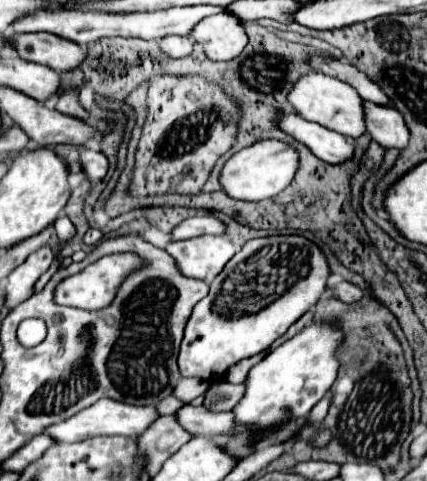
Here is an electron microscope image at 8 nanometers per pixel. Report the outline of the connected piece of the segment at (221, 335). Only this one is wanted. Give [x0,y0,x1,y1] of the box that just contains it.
[178,235,330,381]

